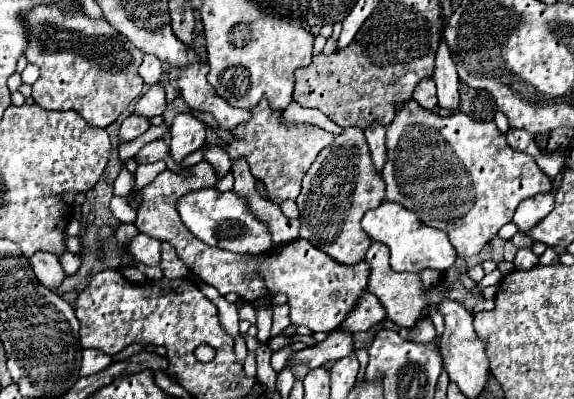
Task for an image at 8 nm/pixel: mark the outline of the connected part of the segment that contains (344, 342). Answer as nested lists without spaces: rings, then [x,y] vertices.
[[[334,330],[328,334],[324,342],[318,342],[312,348],[304,348],[302,352],[292,352],[290,346],[278,350],[272,354],[272,368],[278,372],[286,364],[306,364],[308,368],[324,366],[330,360],[340,360],[342,356],[350,354],[354,350],[354,334],[344,330]]]

